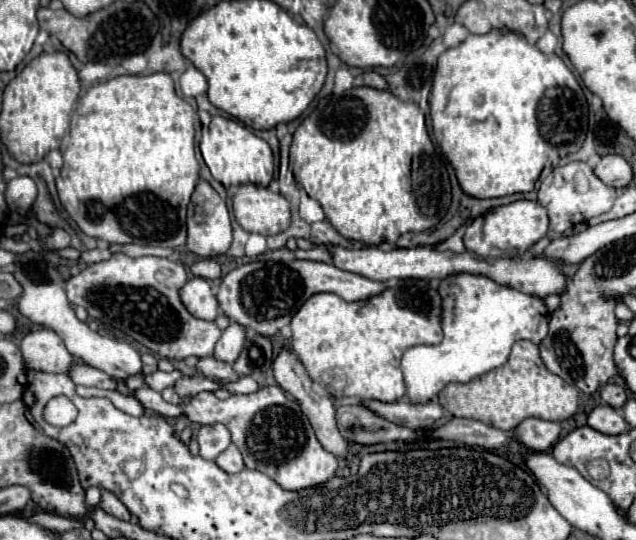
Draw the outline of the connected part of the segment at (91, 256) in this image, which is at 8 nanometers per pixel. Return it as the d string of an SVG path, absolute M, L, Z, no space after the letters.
M93 249L81 253L79 262L86 264L98 263L103 260L107 260L111 257L112 253L109 249Z

